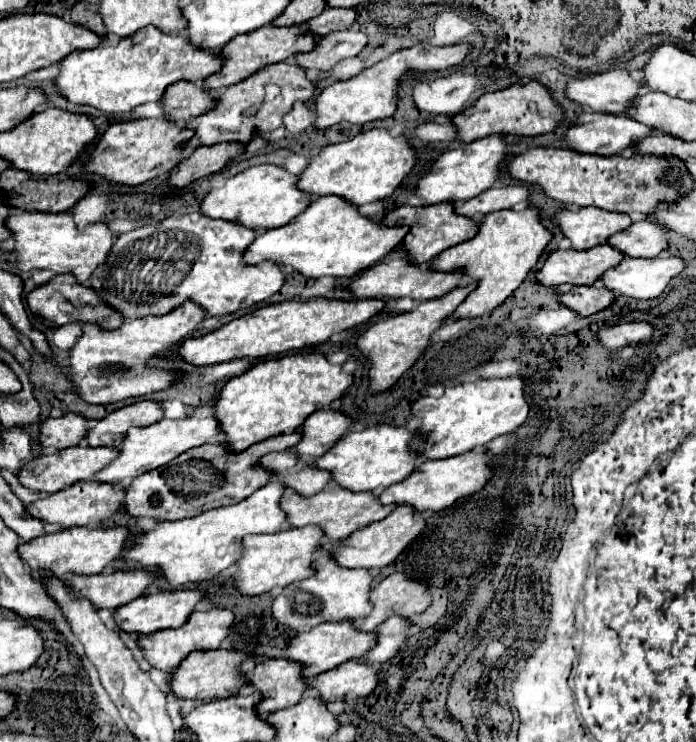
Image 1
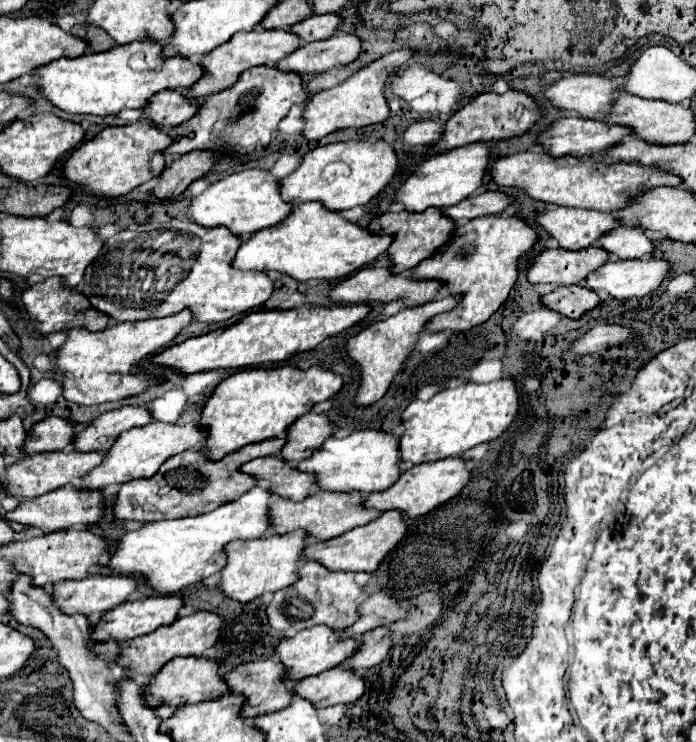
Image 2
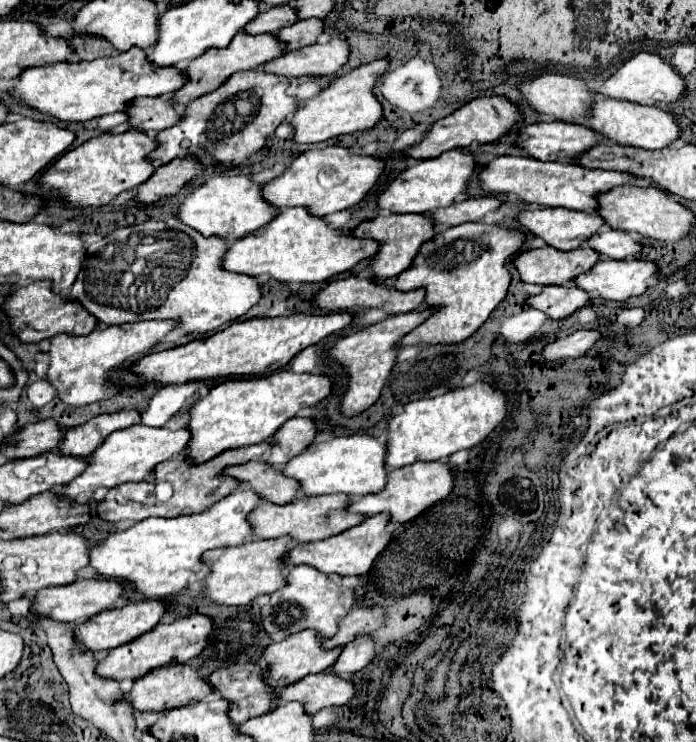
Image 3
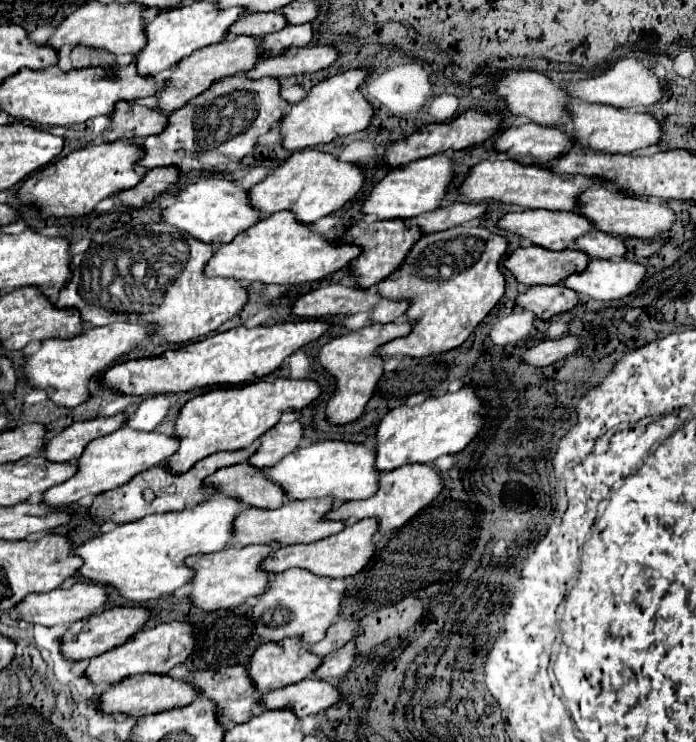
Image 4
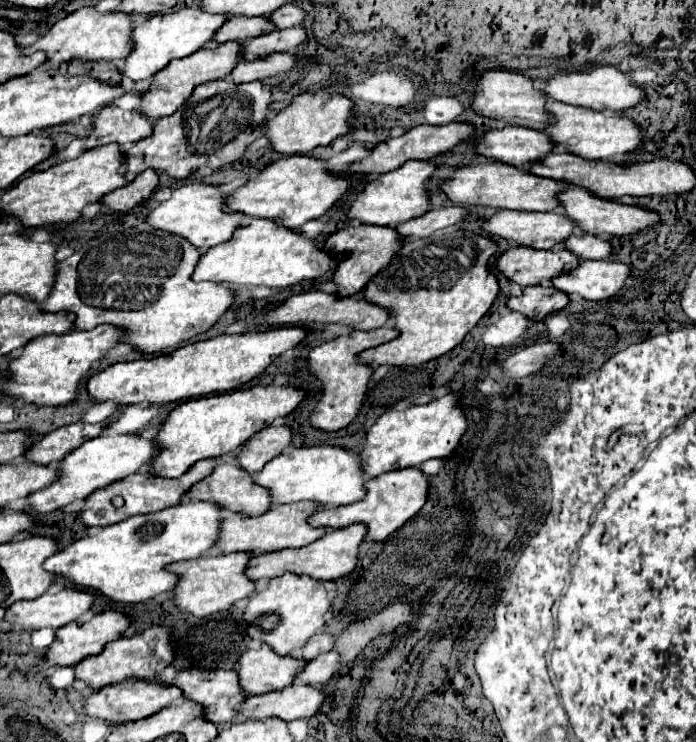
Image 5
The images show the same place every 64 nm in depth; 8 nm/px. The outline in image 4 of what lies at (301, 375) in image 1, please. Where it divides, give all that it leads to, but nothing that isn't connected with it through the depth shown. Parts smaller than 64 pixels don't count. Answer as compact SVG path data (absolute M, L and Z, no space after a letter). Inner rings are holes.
M276 378L272 382L258 380L252 384L238 384L232 388L212 388L188 400L176 422L176 436L180 438L178 452L170 458L172 472L186 472L198 460L204 460L220 450L250 448L264 432L274 428L284 412L298 412L310 406L322 394L316 380Z

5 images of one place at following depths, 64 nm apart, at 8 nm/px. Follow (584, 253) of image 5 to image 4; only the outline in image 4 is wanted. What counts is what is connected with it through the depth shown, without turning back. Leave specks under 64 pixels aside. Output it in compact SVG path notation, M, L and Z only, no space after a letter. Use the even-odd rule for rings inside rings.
M590 230L586 236L578 238L574 248L586 252L592 258L606 258L606 260L622 260L630 250L624 238L608 236L606 232L596 230Z

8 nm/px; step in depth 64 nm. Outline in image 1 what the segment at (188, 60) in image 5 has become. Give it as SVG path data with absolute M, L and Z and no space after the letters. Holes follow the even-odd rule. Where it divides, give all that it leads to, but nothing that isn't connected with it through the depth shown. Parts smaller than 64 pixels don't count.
M264 26L260 28L260 32L248 32L244 36L236 36L236 40L230 40L224 48L222 48L222 56L226 58L224 68L216 74L212 74L210 78L206 78L204 86L220 92L240 80L244 80L244 76L252 76L252 72L258 72L260 68L268 66L268 64L276 64L282 60L288 60L294 54L300 52L310 52L310 48L316 48L318 38L312 36L304 26L288 26L288 28L276 28L276 26Z

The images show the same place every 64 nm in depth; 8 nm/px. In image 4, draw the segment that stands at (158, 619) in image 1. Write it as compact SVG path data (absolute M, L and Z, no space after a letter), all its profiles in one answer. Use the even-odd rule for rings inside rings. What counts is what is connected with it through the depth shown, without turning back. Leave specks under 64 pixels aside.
M116 606L110 610L104 610L100 614L94 614L90 618L74 622L68 632L62 636L60 650L66 660L86 660L100 656L108 652L108 648L114 648L116 644L124 644L124 640L130 640L132 634L140 632L146 622L150 620L152 612L148 608L130 608L130 606Z

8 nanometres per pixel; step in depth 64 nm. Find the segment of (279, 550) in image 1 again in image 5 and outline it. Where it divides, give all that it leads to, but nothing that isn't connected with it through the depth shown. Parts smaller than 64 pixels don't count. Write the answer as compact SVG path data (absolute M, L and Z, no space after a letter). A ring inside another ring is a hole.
M230 552L218 556L200 556L194 560L180 560L172 564L170 570L180 576L180 584L176 586L176 596L174 596L176 606L200 618L232 608L236 600L256 592L256 582L244 576L244 568L248 568L250 558L252 552Z

